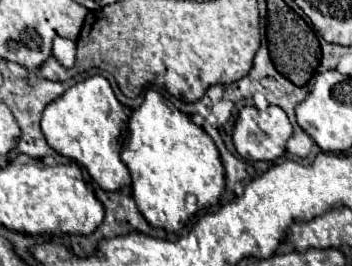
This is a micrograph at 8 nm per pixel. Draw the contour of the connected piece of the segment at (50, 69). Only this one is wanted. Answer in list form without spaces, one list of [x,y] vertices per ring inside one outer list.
[[[49,56],[49,58],[43,62],[43,66],[39,68],[39,74],[41,74],[43,78],[47,78],[47,80],[69,80],[69,78],[71,78],[71,76],[69,76],[69,70],[63,68],[63,66],[57,62],[55,56]]]

